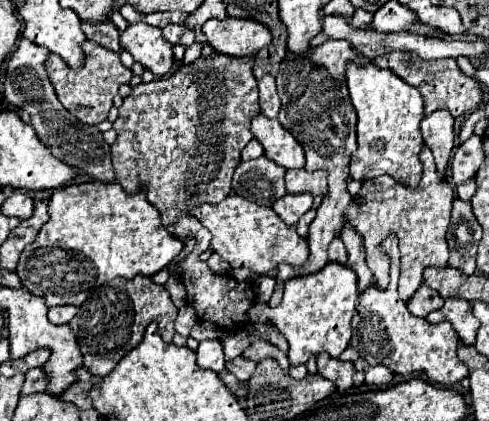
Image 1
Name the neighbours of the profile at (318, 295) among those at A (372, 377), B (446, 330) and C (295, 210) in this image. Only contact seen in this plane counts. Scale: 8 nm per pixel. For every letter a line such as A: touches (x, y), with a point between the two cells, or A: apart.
A: apart
B: touches (351, 318)
C: apart

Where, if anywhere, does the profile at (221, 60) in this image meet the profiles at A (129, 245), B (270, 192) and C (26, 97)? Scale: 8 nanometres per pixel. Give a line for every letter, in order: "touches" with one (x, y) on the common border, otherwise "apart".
A: touches (146, 199)
B: touches (232, 176)
C: touches (111, 163)

